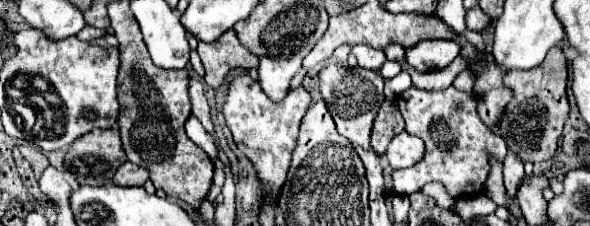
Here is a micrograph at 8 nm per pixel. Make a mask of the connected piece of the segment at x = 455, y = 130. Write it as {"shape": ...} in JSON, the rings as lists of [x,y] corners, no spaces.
{"shape":[[[410,86],[396,98],[398,110],[404,116],[406,132],[416,134],[426,144],[426,156],[412,168],[400,168],[392,172],[396,194],[410,196],[424,184],[440,180],[452,196],[480,194],[490,174],[490,158],[504,162],[506,142],[502,136],[492,134],[478,118],[474,106],[474,92],[462,92],[454,86],[446,90],[420,90]]]}

